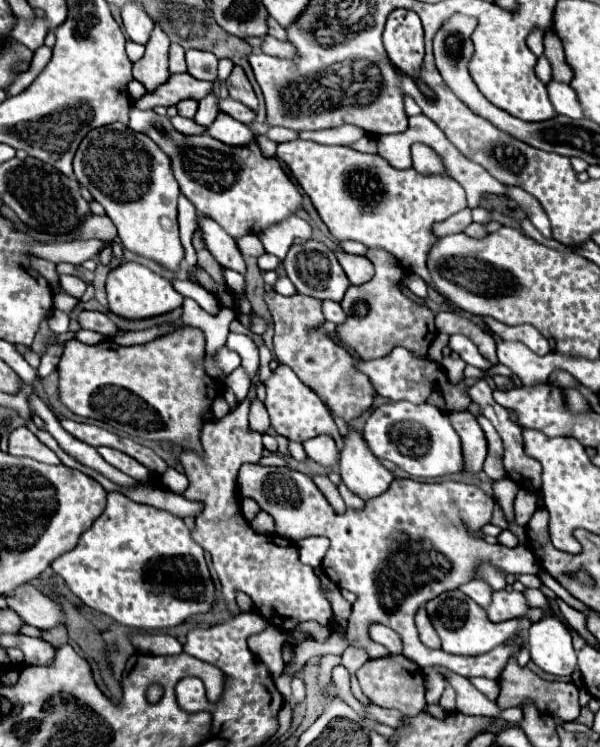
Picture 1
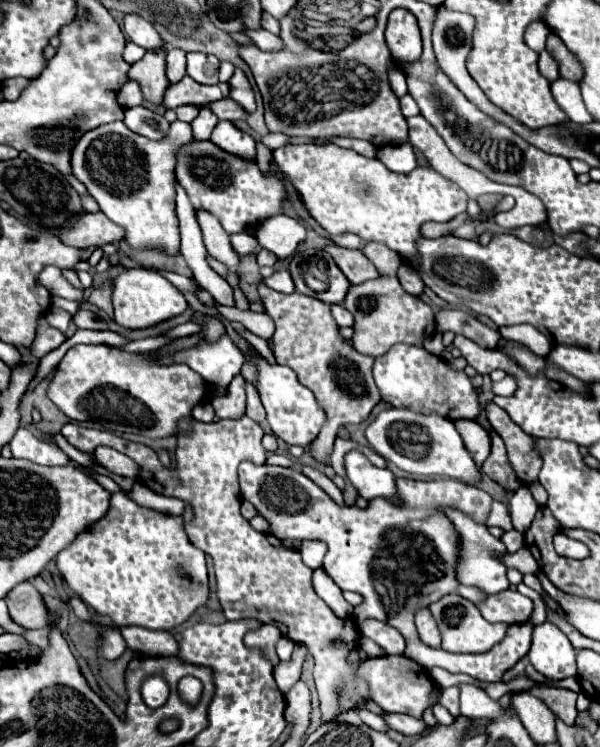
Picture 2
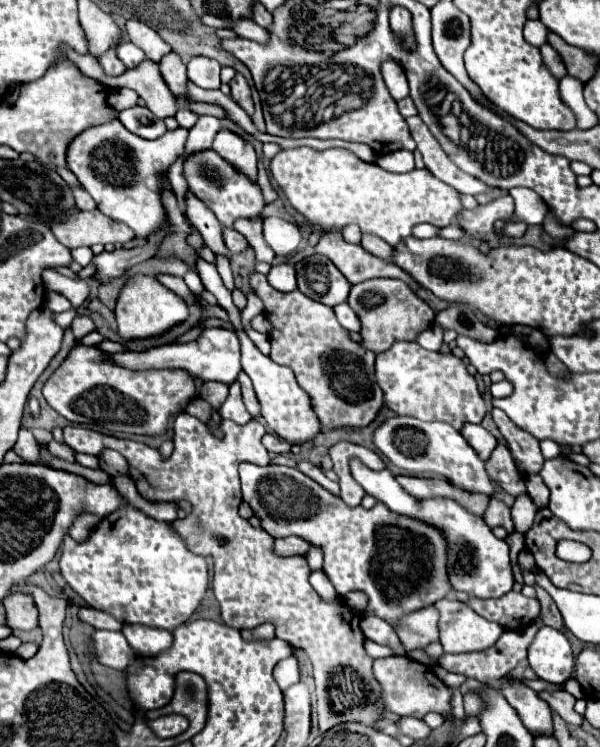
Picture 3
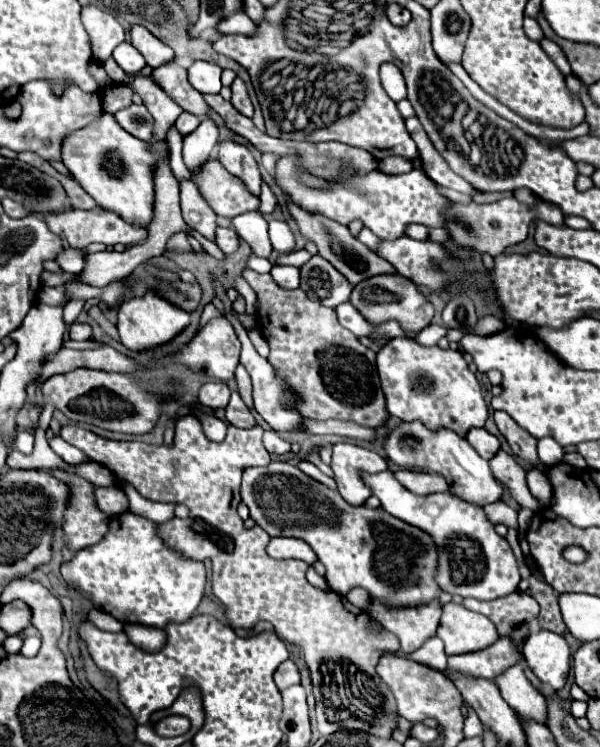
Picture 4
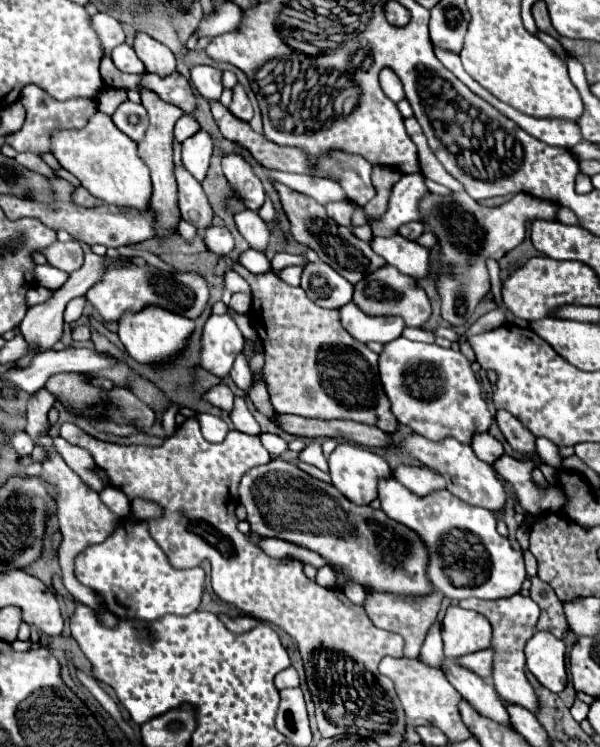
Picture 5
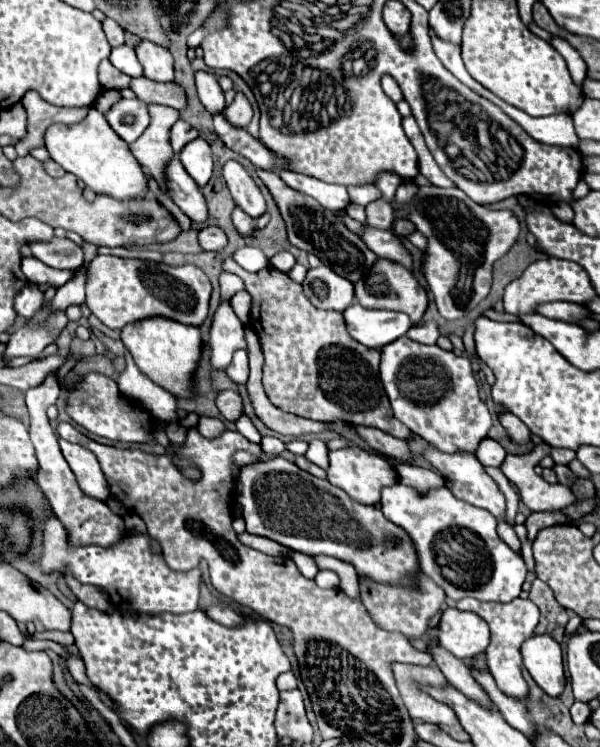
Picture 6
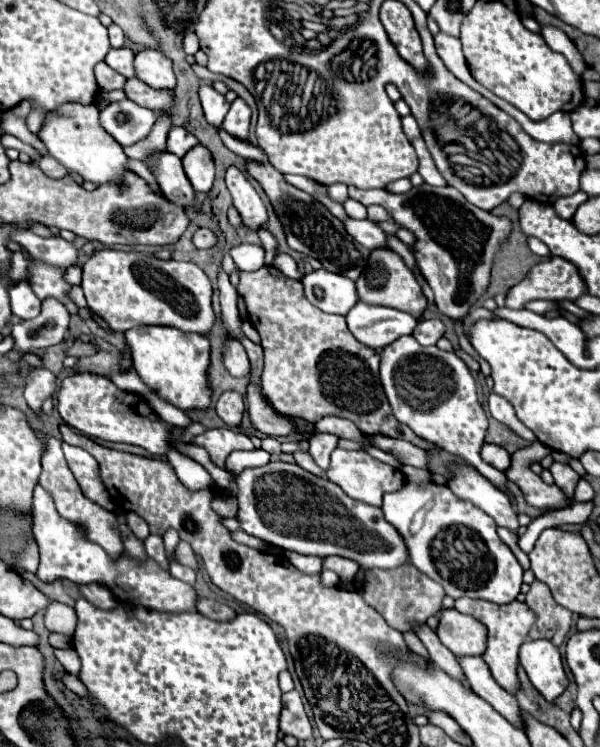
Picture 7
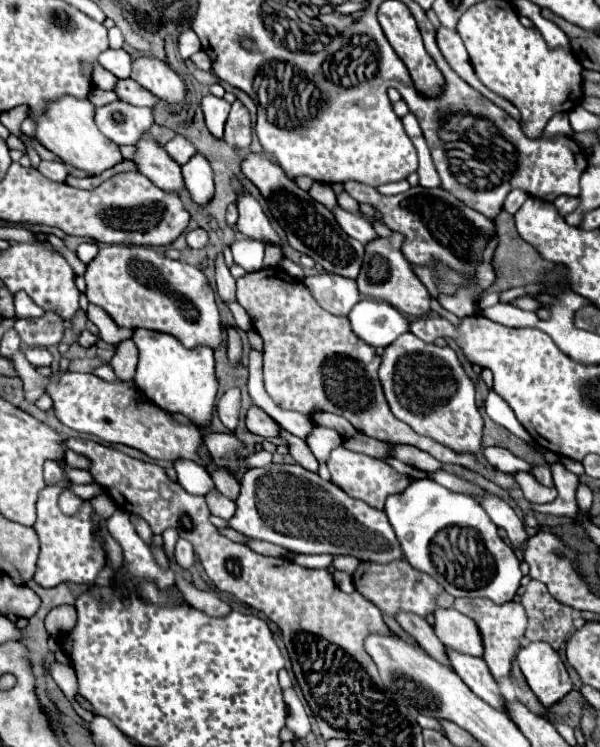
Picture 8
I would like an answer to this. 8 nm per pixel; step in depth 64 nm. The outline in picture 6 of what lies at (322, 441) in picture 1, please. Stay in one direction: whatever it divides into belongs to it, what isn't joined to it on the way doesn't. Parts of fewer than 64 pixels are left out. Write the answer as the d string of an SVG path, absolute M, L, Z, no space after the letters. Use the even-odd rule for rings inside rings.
M226 258L224 270L240 276L252 296L250 328L256 330L262 344L262 384L276 408L310 420L360 420L360 426L380 428L404 440L414 438L392 414L378 374L380 352L352 340L340 312L312 306L302 292L302 284L272 266L252 274Z

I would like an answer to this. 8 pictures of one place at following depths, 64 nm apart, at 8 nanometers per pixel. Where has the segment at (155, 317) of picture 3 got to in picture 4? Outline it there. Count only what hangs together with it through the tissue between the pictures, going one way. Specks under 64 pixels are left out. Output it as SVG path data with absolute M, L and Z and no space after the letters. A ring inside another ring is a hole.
M146 294L142 298L128 300L118 308L118 324L116 326L118 326L118 332L120 332L120 342L128 350L144 352L144 350L152 350L152 348L168 344L188 324L190 324L190 314L188 312L172 306L170 302L162 300L156 294Z

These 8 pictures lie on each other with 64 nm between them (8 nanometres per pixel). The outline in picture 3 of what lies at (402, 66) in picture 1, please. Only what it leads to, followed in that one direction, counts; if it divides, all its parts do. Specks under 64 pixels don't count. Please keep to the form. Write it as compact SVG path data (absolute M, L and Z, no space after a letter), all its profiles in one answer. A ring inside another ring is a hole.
M394 6L390 10L390 26L396 34L410 36L412 34L412 16L410 16L410 12L402 6Z

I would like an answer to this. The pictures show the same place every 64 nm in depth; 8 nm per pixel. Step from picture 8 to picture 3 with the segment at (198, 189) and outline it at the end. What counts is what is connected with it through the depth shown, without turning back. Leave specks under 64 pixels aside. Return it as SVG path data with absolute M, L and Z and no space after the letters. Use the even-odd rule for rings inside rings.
M200 116L196 126L188 134L184 156L192 156L192 152L210 150L216 132L220 132L220 120L214 116Z

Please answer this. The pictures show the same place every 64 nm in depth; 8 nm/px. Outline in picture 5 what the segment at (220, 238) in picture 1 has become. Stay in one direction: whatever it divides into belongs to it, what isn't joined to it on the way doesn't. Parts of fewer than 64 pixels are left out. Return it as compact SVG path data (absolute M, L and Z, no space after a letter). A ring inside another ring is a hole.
M182 166L174 168L174 176L178 184L178 208L182 212L182 218L194 224L198 230L212 226L214 212L202 190L202 184Z

